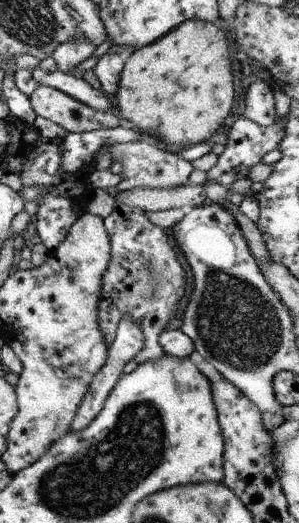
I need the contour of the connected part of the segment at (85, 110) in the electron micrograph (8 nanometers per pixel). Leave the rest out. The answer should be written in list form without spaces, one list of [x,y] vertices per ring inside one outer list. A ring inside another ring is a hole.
[[[39,84],[29,98],[36,116],[42,116],[59,124],[63,130],[70,133],[113,130],[121,126],[133,127],[133,124],[122,120],[116,112],[97,112],[53,86]]]

